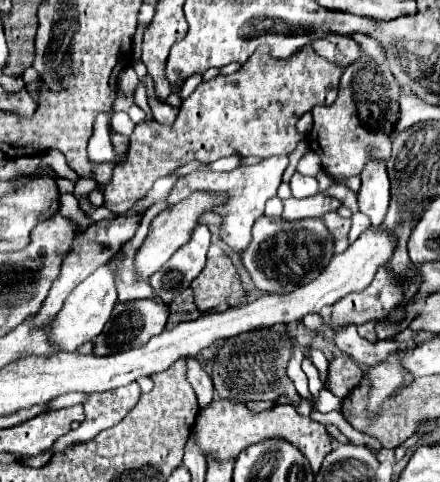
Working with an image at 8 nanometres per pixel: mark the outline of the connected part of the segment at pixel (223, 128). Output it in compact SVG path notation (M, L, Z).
M304 46L302 50L298 50L298 54L292 54L286 60L276 60L268 56L264 48L260 48L250 56L250 60L238 72L230 76L216 76L208 82L202 82L180 106L174 124L164 126L154 120L144 120L136 126L130 138L126 162L116 166L112 170L110 180L102 184L104 206L114 214L128 212L130 206L134 206L138 200L142 200L148 194L148 190L158 178L176 172L180 166L188 164L190 160L202 160L204 164L208 164L222 156L232 156L232 154L258 156L258 158L290 154L296 148L296 144L302 140L302 136L296 132L298 118L310 112L318 104L330 106L336 102L342 70L346 68L334 66L334 62L328 62L326 58L318 56L312 50L312 46Z

